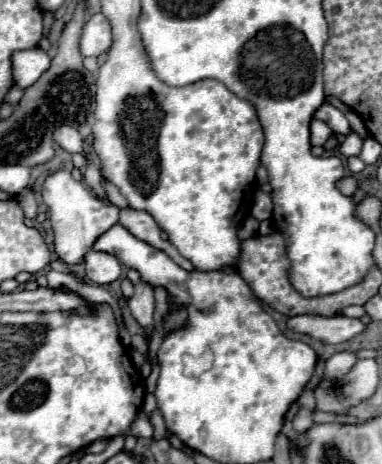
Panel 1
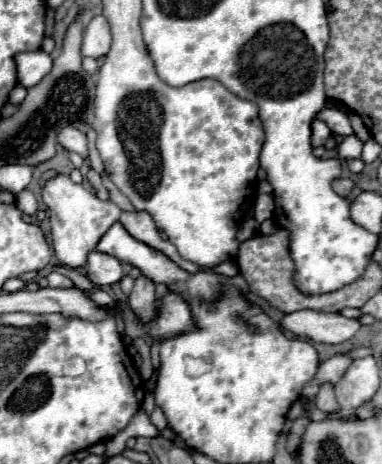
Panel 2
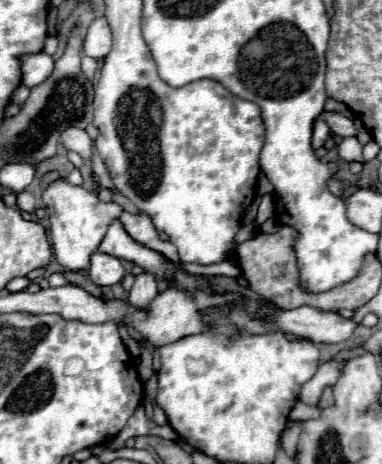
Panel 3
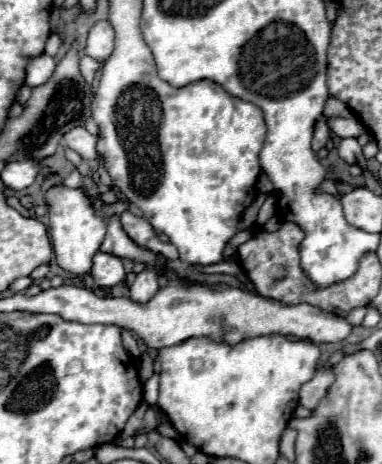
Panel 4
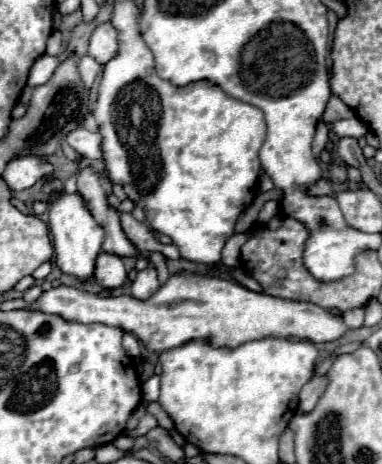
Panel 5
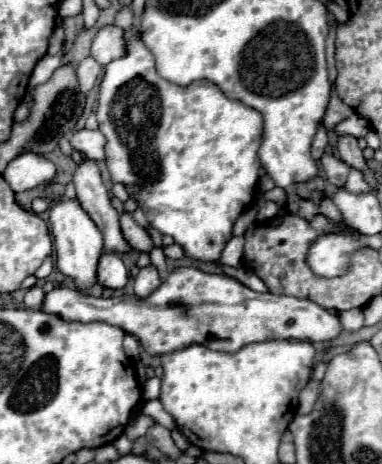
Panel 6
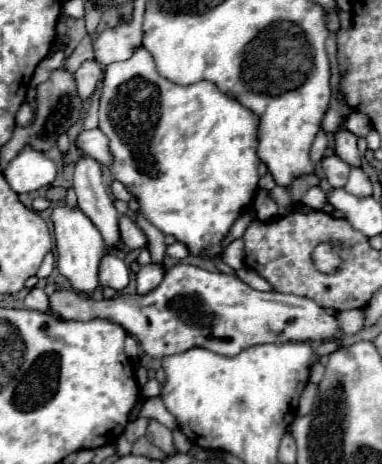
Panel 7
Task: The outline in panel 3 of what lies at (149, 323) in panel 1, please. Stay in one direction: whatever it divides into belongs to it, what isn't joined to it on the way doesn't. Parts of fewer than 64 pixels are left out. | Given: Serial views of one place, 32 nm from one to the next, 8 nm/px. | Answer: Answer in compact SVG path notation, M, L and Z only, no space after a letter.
M142 272L140 276L136 276L136 282L134 282L132 290L130 290L128 302L132 306L136 306L136 308L146 310L150 306L150 302L156 298L156 294L158 292L156 292L156 280L154 280L154 276Z

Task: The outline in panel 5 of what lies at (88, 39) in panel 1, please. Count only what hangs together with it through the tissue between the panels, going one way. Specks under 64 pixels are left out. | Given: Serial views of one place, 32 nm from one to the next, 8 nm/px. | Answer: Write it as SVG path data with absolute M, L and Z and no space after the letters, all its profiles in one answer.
M110 22L98 24L90 36L88 56L92 56L100 64L106 64L110 58L116 56L116 52L118 52L116 30L110 26Z

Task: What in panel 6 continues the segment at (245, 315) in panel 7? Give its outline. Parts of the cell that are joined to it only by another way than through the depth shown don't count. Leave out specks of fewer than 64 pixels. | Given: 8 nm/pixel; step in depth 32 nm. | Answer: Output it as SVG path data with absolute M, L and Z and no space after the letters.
M178 268L148 298L118 296L94 298L78 288L58 286L42 300L42 312L76 322L106 322L134 334L148 354L168 354L190 344L204 344L218 352L236 352L244 344L264 340L334 340L344 328L340 318L312 300L254 292L234 278L206 274L196 268Z

